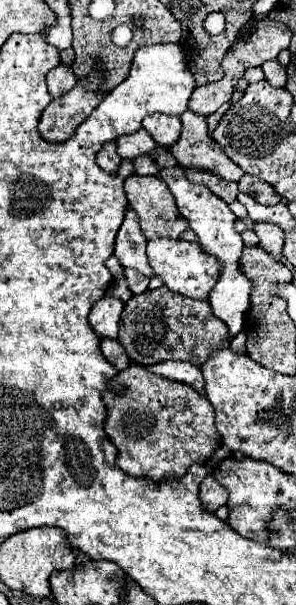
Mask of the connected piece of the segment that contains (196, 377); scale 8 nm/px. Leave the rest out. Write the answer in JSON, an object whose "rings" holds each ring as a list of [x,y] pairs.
{"rings":[[[163,361],[159,365],[153,365],[153,373],[159,373],[161,377],[169,377],[169,379],[175,379],[181,383],[187,383],[197,391],[201,391],[205,387],[201,369],[191,365],[191,363],[185,363],[185,361]]]}

